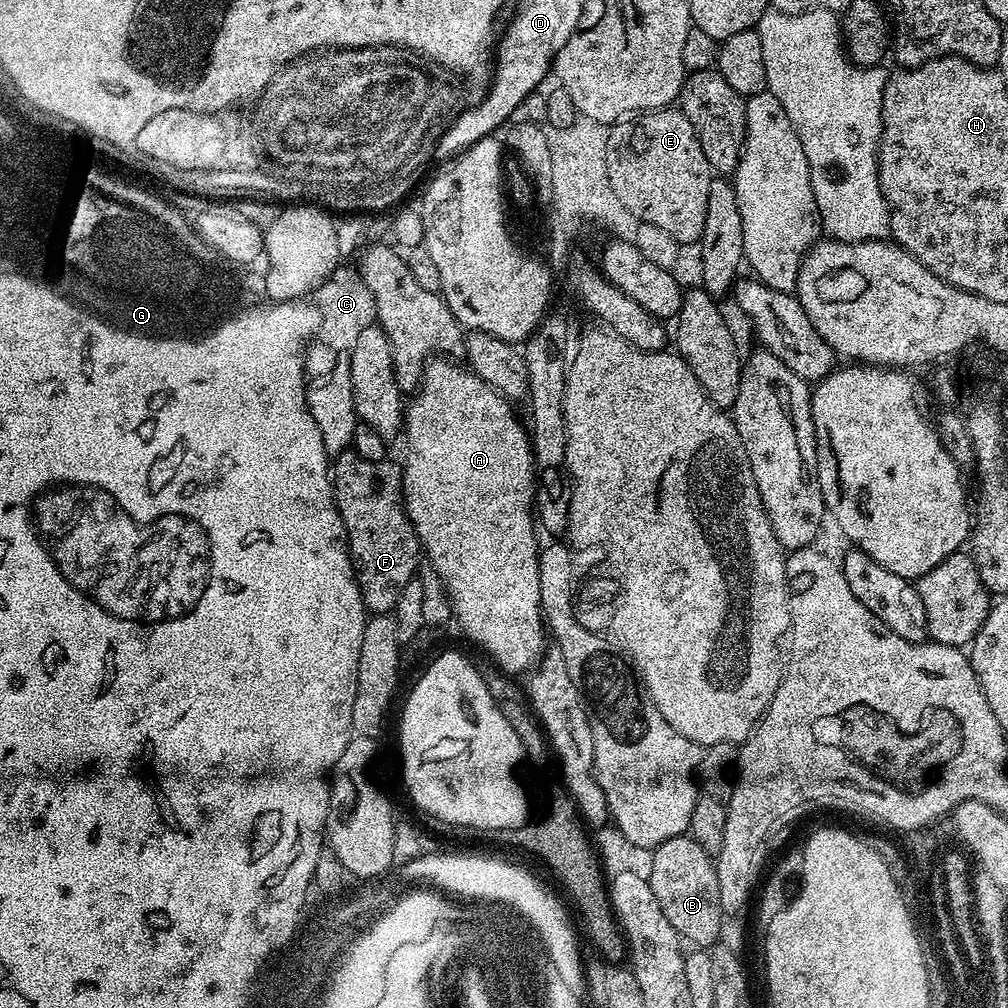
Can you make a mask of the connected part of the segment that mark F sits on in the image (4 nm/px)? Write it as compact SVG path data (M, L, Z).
M345 450L335 457L330 468L336 509L344 523L356 585L360 587L365 609L372 614L393 611L403 588L417 575L416 563L422 560L420 539L404 509L404 474L399 463L390 461L367 461L356 451Z

